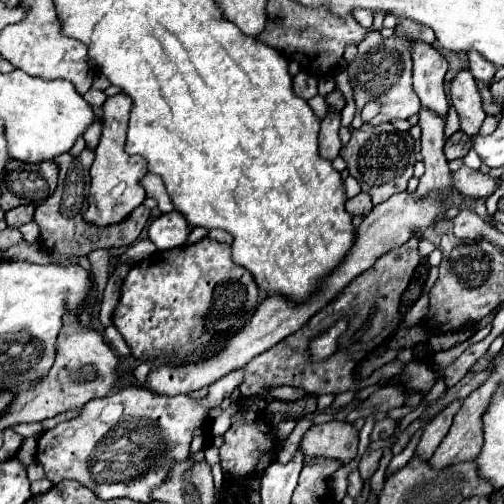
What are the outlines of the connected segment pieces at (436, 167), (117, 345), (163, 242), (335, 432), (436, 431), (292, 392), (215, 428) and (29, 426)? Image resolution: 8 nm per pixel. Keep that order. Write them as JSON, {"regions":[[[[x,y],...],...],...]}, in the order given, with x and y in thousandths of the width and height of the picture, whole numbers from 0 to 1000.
{"regions":[[[[835,216],[831,220],[831,248],[835,248],[835,304],[839,304],[839,323],[843,323],[843,347],[831,359],[831,383],[839,387],[843,379],[859,375],[879,375],[895,359],[895,339],[879,304],[883,292],[883,240],[879,232],[867,232],[863,224]]],[[[212,649],[208,661],[204,661],[204,669],[216,681],[216,688],[224,688],[236,704],[256,704],[256,688],[252,688],[248,673],[240,669],[240,661],[228,649]]],[[[351,419],[315,427],[292,454],[296,478],[304,478],[315,498],[359,490],[371,478],[371,466],[375,466],[371,438]]],[[[653,835],[621,843],[597,871],[593,895],[605,907],[649,907],[692,919],[708,899],[708,851],[696,839]]],[[[895,796],[895,804],[887,804],[887,812],[879,812],[879,819],[863,823],[863,827],[851,835],[851,843],[843,847],[839,867],[835,867],[831,883],[827,883],[827,899],[831,899],[839,911],[851,911],[851,907],[863,899],[863,891],[871,887],[871,879],[875,879],[879,867],[887,863],[891,847],[895,847],[895,839],[899,839],[899,827],[903,827],[903,819],[915,812],[915,804],[919,804],[919,796]]],[[[577,766],[550,768],[540,772],[534,782],[542,792],[548,790],[569,796],[589,796],[589,792],[597,792],[597,788],[605,788],[605,784],[609,784],[601,772],[585,772],[585,768]]],[[[454,808],[450,815],[442,815],[442,823],[435,823],[423,843],[419,843],[419,867],[438,867],[450,851],[454,851],[454,835],[458,835],[458,823],[462,823],[462,808]]],[[[38,839],[26,847],[30,859],[38,859],[42,867],[77,867],[85,859],[81,839]]]]}

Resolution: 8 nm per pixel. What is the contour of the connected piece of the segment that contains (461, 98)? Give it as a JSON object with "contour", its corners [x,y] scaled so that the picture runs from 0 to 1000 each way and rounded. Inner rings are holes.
{"contour":[[[915,141],[899,165],[895,165],[895,204],[911,224],[915,236],[915,260],[923,260],[931,272],[942,272],[962,224],[958,224],[958,204],[950,192],[946,161],[935,149],[935,141]]]}

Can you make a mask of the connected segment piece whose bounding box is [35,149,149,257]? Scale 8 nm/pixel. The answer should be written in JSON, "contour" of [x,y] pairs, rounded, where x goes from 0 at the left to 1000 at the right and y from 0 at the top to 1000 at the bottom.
{"contour":[[[169,296],[161,312],[141,312],[137,304],[125,304],[121,312],[109,315],[117,327],[117,363],[109,383],[73,411],[69,419],[69,438],[81,450],[81,482],[93,498],[109,506],[177,506],[185,494],[220,494],[220,490],[256,490],[276,462],[284,458],[292,435],[296,435],[296,415],[288,407],[276,407],[272,415],[260,419],[260,427],[240,438],[236,446],[216,446],[216,450],[188,450],[173,438],[165,438],[165,423],[173,419],[173,387],[177,387],[177,331],[185,323],[185,300]]]}

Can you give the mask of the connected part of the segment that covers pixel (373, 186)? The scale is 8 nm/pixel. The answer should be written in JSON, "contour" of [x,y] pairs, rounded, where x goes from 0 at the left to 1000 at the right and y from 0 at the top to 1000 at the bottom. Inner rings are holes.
{"contour":[[[756,244],[748,252],[720,248],[716,256],[700,260],[696,280],[681,292],[677,308],[688,319],[692,343],[712,359],[716,375],[740,391],[740,407],[760,403],[780,383],[808,375],[808,359],[819,347],[823,280],[812,260],[792,260],[776,244]]]}

